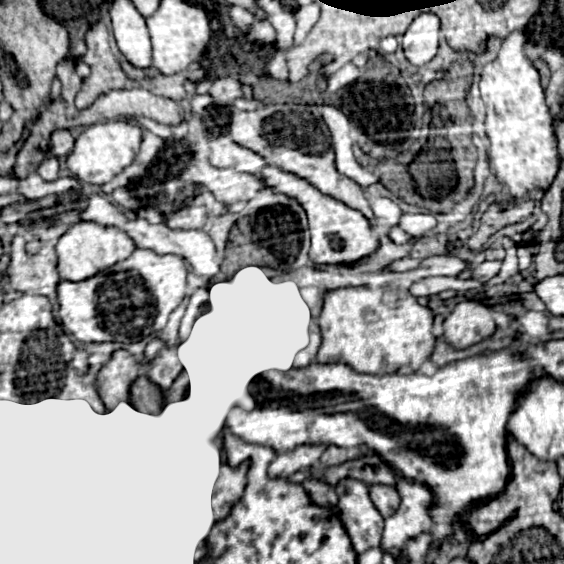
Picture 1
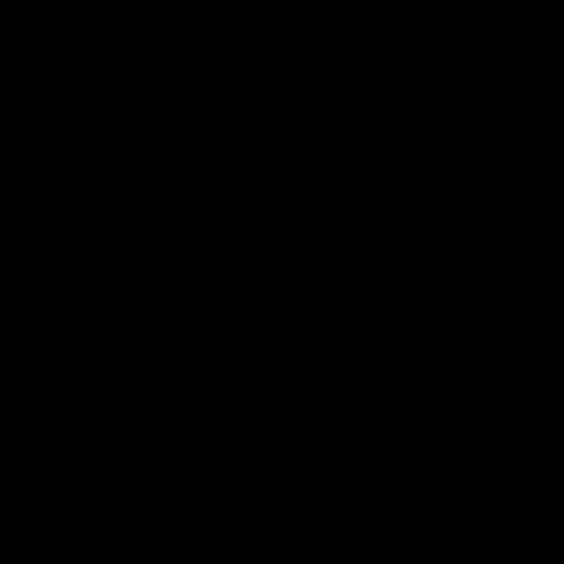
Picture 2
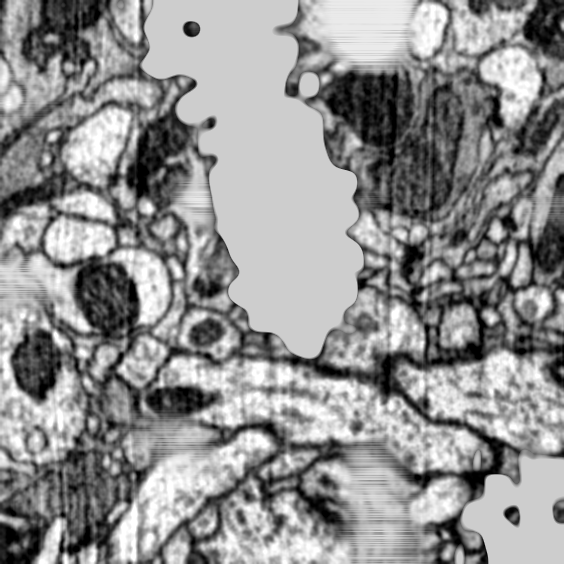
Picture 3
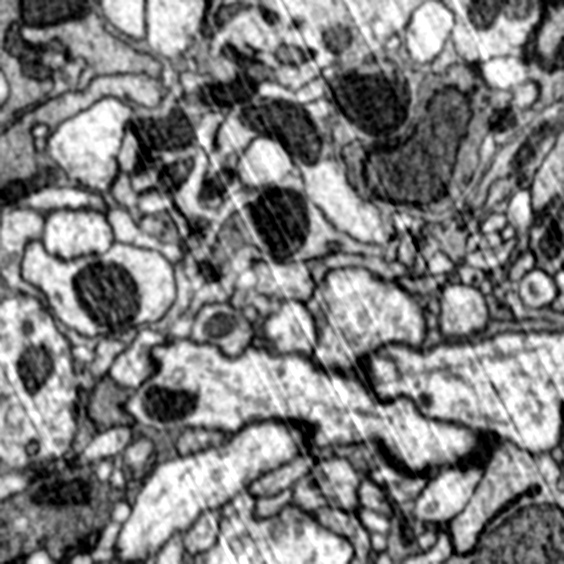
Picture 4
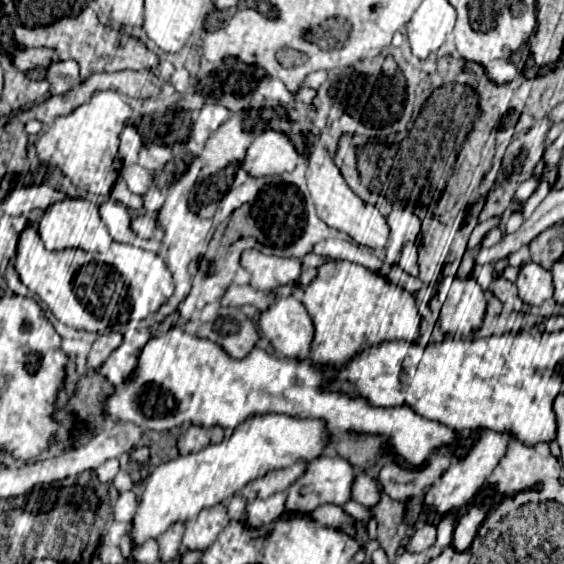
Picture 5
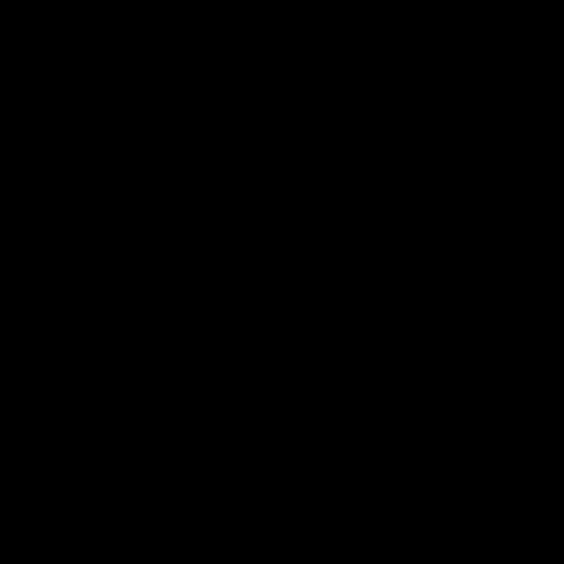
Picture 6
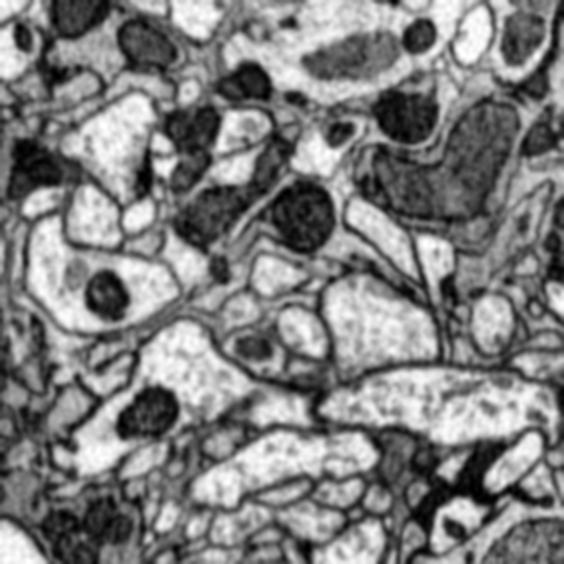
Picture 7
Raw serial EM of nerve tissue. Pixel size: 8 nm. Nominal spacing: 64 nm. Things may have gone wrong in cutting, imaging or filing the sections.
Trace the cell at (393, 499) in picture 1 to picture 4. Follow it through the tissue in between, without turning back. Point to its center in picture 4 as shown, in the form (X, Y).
(370, 496)

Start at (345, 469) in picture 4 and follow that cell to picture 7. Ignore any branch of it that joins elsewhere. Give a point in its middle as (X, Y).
(329, 492)

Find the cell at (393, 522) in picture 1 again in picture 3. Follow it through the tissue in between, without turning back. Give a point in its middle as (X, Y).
(445, 496)

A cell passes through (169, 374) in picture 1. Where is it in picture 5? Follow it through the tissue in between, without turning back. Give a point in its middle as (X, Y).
(121, 362)

